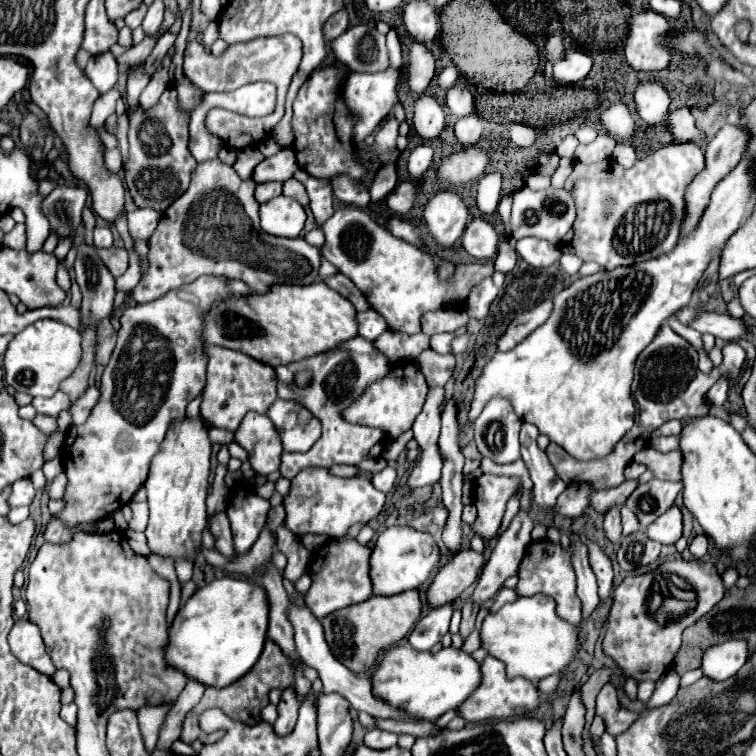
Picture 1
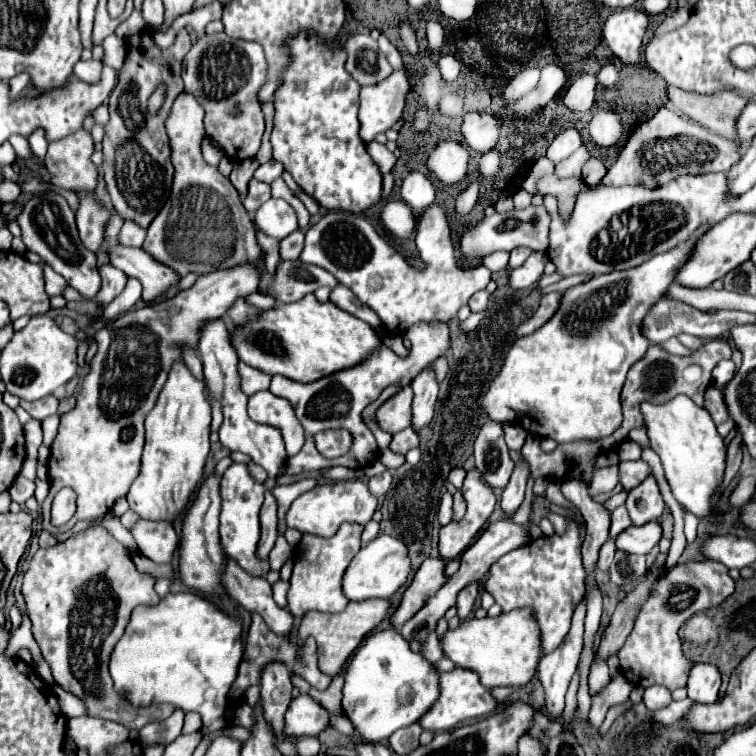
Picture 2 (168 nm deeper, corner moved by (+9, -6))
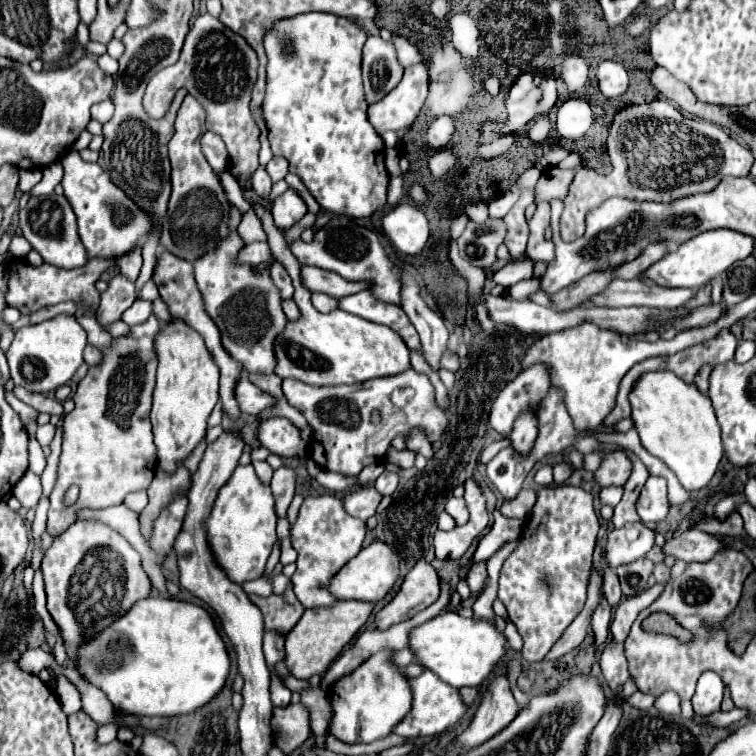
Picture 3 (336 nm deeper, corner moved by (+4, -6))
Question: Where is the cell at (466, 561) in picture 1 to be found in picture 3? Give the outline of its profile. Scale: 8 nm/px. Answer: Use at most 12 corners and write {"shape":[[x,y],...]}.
{"shape":[[418,560],[374,616],[378,630],[410,620],[440,596],[432,564]]}

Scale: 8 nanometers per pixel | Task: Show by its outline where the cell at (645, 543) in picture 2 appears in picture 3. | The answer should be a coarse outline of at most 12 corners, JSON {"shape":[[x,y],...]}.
{"shape":[[642,522],[606,536],[604,560],[616,570],[646,556],[654,532]]}

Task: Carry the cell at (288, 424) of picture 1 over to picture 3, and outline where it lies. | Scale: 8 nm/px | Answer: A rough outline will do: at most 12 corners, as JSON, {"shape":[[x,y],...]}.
{"shape":[[242,374],[234,396],[242,412],[260,416],[274,398]]}

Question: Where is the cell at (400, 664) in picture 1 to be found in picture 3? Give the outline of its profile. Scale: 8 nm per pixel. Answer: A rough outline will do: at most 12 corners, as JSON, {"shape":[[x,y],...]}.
{"shape":[[374,654],[328,692],[328,734],[344,744],[392,734],[408,680]]}

